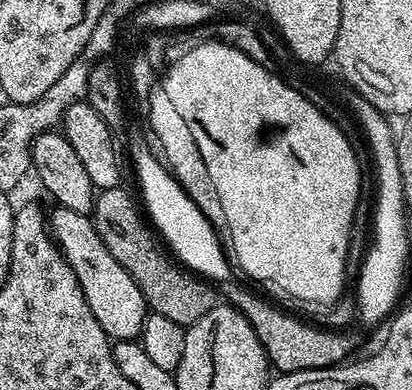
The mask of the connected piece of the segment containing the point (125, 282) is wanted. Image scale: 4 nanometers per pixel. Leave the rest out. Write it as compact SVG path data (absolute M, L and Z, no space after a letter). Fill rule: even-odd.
M56 205L50 211L50 234L56 240L57 247L66 257L70 269L74 269L74 277L78 277L78 285L86 297L86 305L90 305L90 313L98 317L98 325L113 341L139 340L144 319L148 314L148 303L142 297L142 289L134 285L134 277L114 261L110 249L102 245L102 237L98 237L98 229L92 223L91 215L74 213L74 209Z

